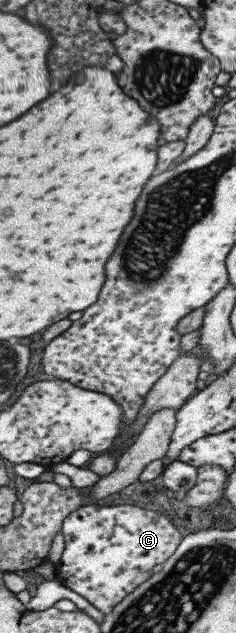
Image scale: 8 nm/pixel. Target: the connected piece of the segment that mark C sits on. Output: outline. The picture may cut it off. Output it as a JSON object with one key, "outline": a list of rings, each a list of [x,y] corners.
{"outline":[[[86,504],[66,517],[61,530],[65,548],[56,566],[57,579],[87,599],[105,615],[153,574],[152,567],[164,564],[176,551],[182,539],[179,527],[174,526],[166,516],[129,504],[116,506]]]}

